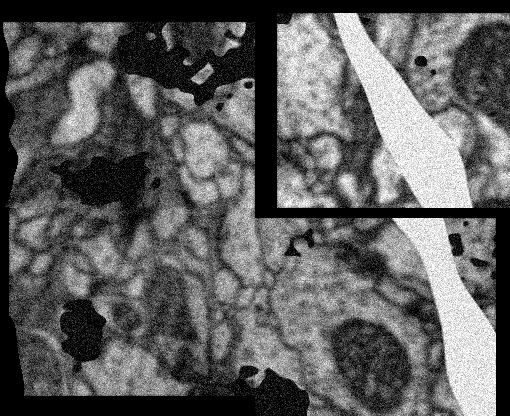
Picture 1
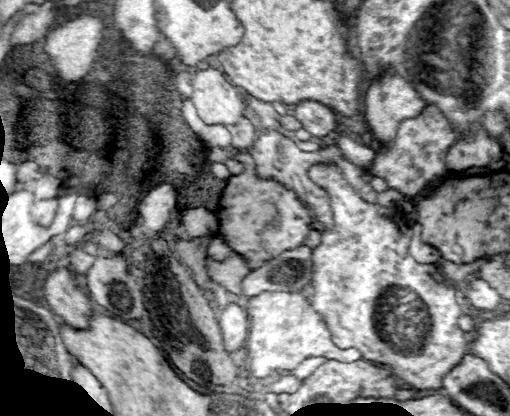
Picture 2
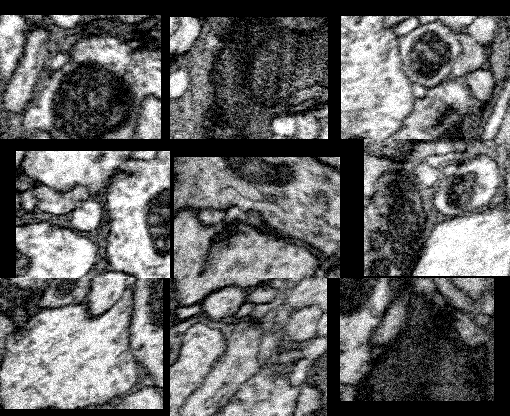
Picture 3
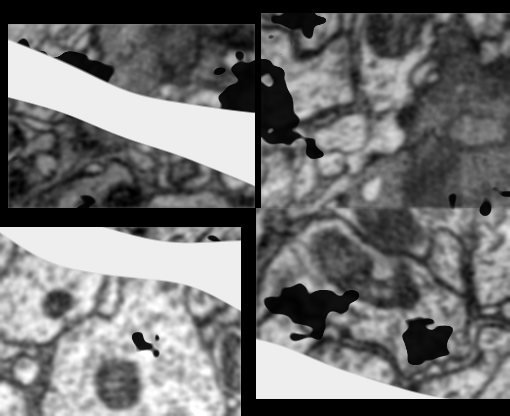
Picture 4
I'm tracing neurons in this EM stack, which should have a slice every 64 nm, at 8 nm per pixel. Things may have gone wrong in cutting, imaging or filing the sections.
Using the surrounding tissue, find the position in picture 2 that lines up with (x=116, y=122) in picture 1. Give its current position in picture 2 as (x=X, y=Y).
(x=109, y=71)

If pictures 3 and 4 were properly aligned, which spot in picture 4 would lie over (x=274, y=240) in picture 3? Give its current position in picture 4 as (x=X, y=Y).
(x=361, y=356)

